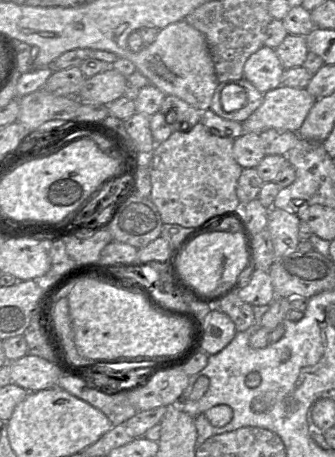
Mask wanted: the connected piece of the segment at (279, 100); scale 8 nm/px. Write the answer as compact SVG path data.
M280 85L264 93L262 104L242 123L244 132L260 134L269 129L298 132L316 102L305 88Z

